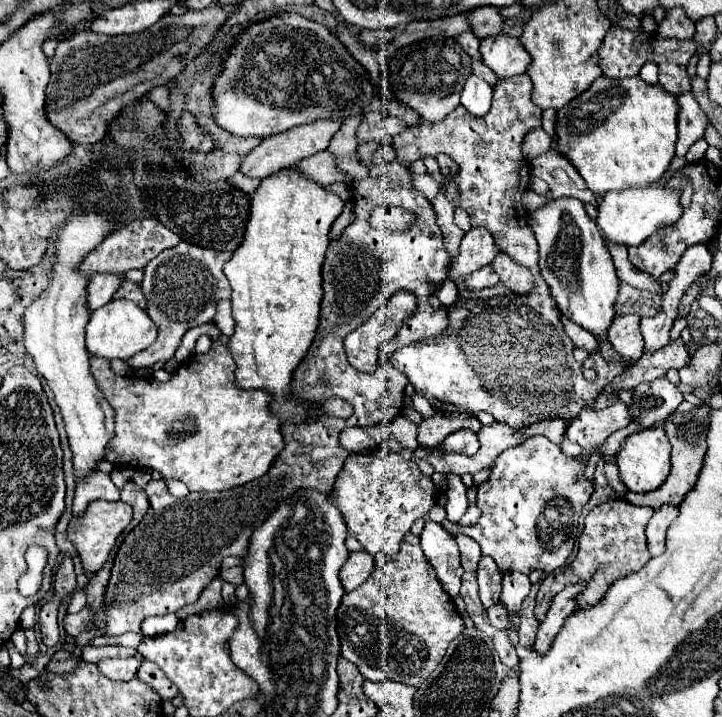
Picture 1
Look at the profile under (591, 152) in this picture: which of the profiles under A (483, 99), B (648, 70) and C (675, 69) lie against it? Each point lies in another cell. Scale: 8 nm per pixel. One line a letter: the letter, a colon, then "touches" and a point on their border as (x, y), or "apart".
A: apart
B: touches (646, 81)
C: touches (619, 78)

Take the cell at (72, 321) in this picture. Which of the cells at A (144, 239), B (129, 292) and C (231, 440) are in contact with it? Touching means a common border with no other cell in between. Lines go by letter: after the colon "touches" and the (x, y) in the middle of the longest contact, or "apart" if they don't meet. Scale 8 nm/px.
A: touches (88, 254)
B: apart
C: touches (106, 401)

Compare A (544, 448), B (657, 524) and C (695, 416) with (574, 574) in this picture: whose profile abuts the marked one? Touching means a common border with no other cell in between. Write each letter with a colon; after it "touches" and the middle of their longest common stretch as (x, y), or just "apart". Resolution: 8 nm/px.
A: touches (553, 571)
B: touches (645, 535)
C: touches (638, 505)

